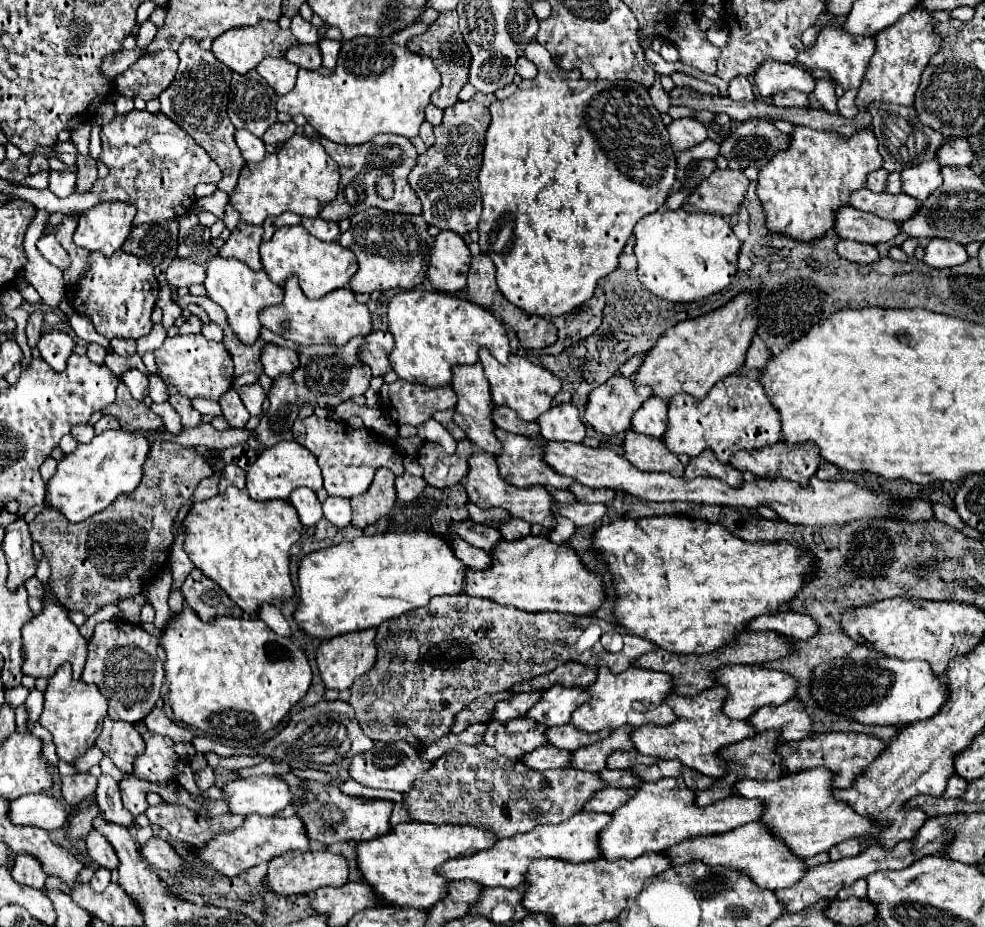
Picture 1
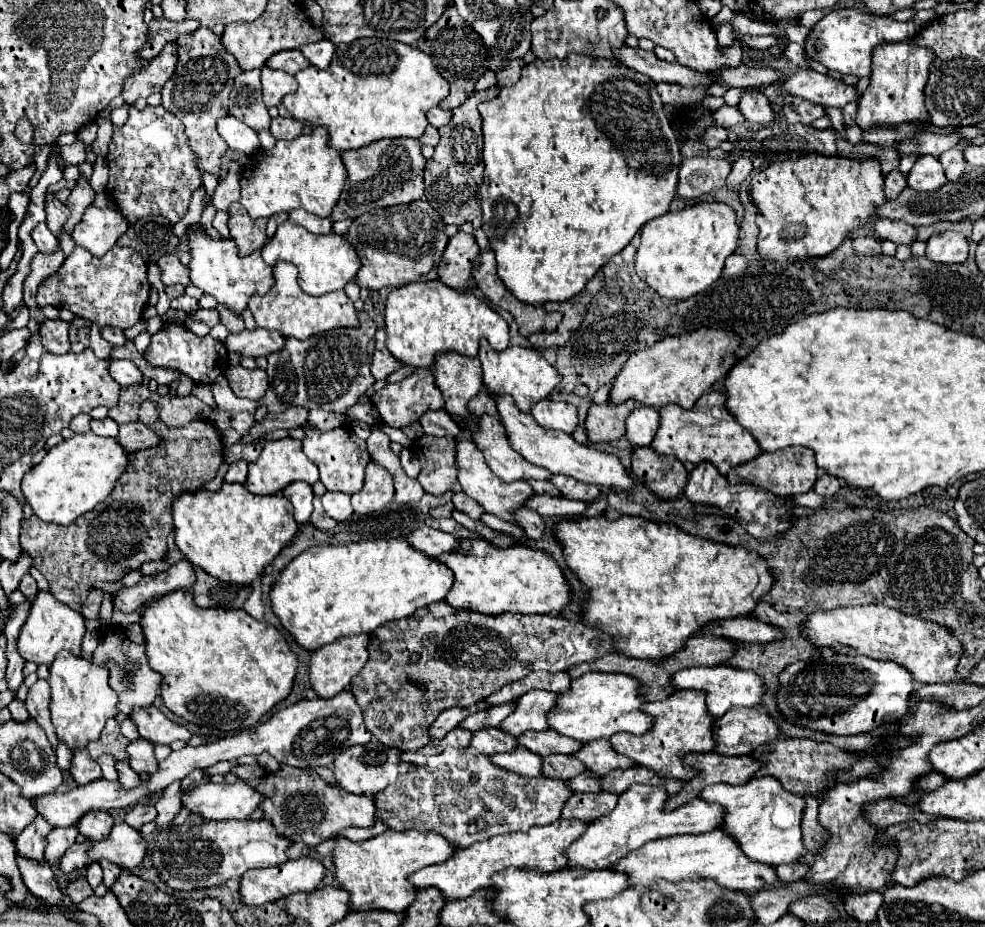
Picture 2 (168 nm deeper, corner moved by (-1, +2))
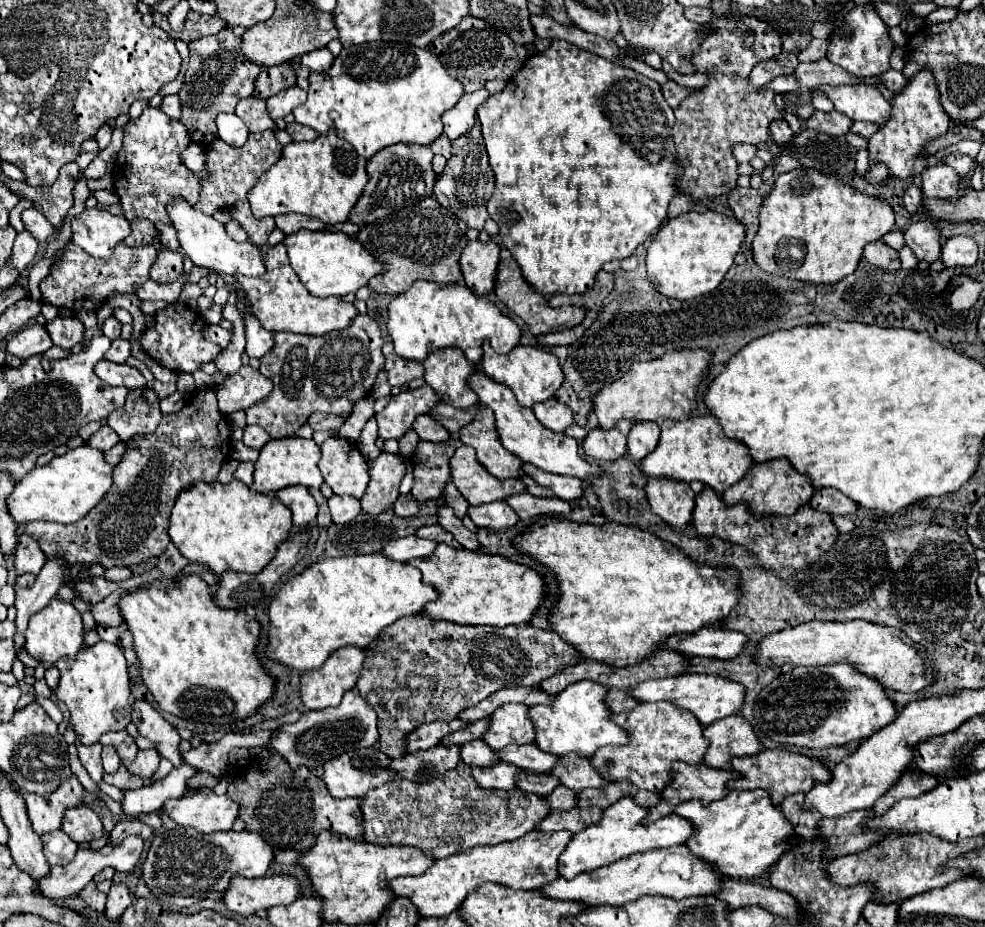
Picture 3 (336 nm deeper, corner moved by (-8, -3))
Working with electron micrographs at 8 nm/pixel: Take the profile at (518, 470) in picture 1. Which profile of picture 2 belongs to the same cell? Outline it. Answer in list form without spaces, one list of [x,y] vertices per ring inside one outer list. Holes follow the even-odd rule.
[[[483,414],[477,422],[477,430],[471,432],[471,438],[475,446],[483,452],[487,466],[503,480],[503,482],[515,482],[515,480],[549,480],[549,470],[541,466],[533,466],[531,462],[525,462],[521,454],[517,454],[509,442],[505,440],[505,428],[495,416]]]

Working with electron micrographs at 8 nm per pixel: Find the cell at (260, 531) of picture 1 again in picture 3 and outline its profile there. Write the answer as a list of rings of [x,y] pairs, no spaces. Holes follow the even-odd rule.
[[[232,481],[228,485],[222,483],[194,483],[190,489],[184,489],[176,505],[172,509],[170,517],[170,539],[178,547],[178,551],[192,563],[202,563],[214,575],[220,575],[228,569],[242,571],[248,575],[256,575],[260,569],[264,569],[276,555],[276,547],[290,537],[292,529],[292,513],[284,503],[276,499],[276,495],[262,495],[252,491],[242,481]]]

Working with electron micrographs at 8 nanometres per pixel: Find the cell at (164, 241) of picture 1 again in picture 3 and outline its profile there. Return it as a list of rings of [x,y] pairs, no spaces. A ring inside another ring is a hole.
[[[134,219],[132,223],[132,233],[124,239],[126,245],[130,247],[142,247],[142,245],[154,245],[154,239],[160,237],[160,231],[156,229],[156,225],[152,221],[146,219]]]

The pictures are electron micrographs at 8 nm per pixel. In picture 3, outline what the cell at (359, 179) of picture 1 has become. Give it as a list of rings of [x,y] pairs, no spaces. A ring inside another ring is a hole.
[[[408,143],[390,145],[382,151],[378,151],[374,157],[370,157],[366,163],[368,183],[366,183],[364,193],[360,195],[358,203],[350,211],[348,221],[366,225],[380,217],[396,213],[396,211],[412,205],[418,199],[422,201],[424,197],[432,197],[432,185],[436,181],[436,173],[432,169],[432,157],[434,155],[428,145],[408,145]]]

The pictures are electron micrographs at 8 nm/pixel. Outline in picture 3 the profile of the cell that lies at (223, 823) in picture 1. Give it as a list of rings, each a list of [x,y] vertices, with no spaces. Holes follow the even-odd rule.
[[[122,819],[114,825],[110,833],[110,843],[120,843],[120,839],[126,839],[128,835],[140,835],[146,841],[146,839],[152,839],[154,829],[138,819]]]

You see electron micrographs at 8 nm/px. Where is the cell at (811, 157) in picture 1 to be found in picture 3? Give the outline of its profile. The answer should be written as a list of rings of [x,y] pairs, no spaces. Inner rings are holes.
[[[792,169],[776,177],[770,187],[762,207],[760,207],[760,229],[754,237],[752,251],[754,261],[768,273],[780,277],[792,277],[810,283],[836,283],[846,275],[854,273],[858,261],[862,259],[862,249],[866,243],[880,241],[894,227],[894,209],[886,199],[870,197],[834,175],[822,175],[816,169]],[[794,239],[804,241],[804,247],[794,247]]]

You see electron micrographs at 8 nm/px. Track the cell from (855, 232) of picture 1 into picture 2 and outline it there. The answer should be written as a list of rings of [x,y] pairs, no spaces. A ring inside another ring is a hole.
[[[877,218],[873,228],[875,228],[875,234],[879,238],[887,238],[895,244],[913,244],[917,240],[917,228],[913,228],[905,222],[897,222],[897,220],[889,220],[889,218]]]

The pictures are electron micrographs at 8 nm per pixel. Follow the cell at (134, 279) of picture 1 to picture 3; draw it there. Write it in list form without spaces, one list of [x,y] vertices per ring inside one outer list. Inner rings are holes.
[[[70,243],[64,259],[52,267],[50,275],[40,283],[42,303],[70,309],[70,311],[98,311],[102,303],[106,303],[112,295],[134,293],[136,287],[142,287],[150,279],[150,267],[156,261],[154,247],[128,247],[118,243],[110,259],[96,259],[90,257],[84,249]]]

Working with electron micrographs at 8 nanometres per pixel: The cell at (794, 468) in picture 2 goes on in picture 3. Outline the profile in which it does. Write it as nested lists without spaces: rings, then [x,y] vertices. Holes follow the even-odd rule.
[[[774,459],[774,461],[754,463],[738,483],[734,483],[732,487],[728,487],[728,491],[722,493],[722,499],[728,505],[748,501],[750,509],[756,515],[792,515],[792,511],[810,501],[812,493],[814,487],[812,483],[808,483],[808,475],[800,475],[800,471],[796,471],[796,467],[788,463],[788,459]]]

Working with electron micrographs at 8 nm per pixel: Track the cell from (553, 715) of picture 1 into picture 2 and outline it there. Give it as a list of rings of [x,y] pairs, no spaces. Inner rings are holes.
[[[531,690],[515,700],[515,710],[509,714],[499,728],[511,736],[519,736],[527,730],[547,730],[545,710],[551,710],[557,694],[549,694],[547,690]]]

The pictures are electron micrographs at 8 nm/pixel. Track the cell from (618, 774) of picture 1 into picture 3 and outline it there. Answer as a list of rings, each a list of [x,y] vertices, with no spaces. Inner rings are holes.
[[[556,787],[552,793],[550,793],[550,807],[552,811],[554,809],[572,809],[572,807],[578,807],[578,793],[576,791],[568,791],[566,787]]]

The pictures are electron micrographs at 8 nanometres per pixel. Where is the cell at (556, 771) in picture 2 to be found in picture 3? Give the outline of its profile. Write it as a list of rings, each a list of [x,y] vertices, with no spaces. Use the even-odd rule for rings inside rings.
[[[522,771],[518,777],[516,787],[522,791],[530,791],[530,793],[538,793],[538,795],[550,795],[560,783],[556,783],[556,779],[552,779],[552,775],[548,773],[532,773],[532,771]]]

